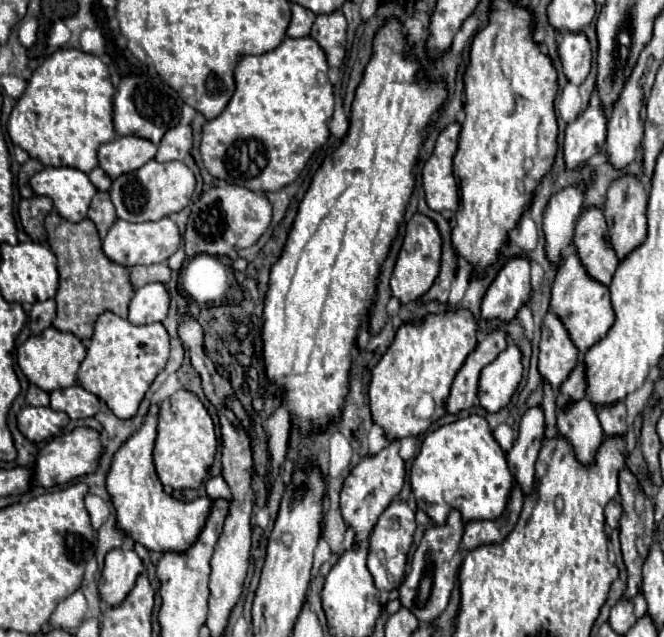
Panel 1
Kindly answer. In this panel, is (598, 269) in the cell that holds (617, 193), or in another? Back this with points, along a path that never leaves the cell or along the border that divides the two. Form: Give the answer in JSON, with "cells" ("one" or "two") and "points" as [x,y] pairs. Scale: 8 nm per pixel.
{"cells":"two","points":[[602,207],[606,222],[608,223],[610,242],[621,261]]}

